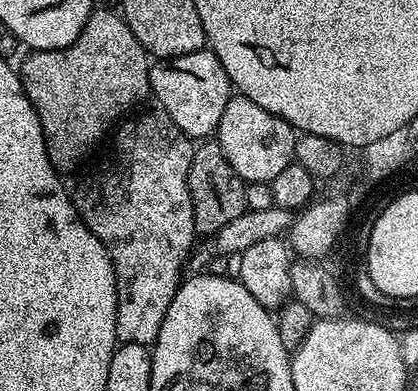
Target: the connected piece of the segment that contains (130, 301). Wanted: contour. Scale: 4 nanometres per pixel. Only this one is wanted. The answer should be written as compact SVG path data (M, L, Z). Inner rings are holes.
M162 109L156 111L148 111L145 115L140 115L137 119L128 117L123 120L115 128L114 136L116 140L112 143L112 156L108 159L108 164L101 171L93 173L89 179L84 179L77 185L76 191L74 187L74 202L76 212L80 214L84 224L90 229L90 233L94 233L94 237L98 237L98 241L102 241L102 245L110 253L110 261L114 265L114 273L116 274L116 337L120 343L133 343L134 345L142 345L148 347L155 343L158 337L158 329L162 329L162 320L166 318L166 309L170 309L170 301L174 301L174 293L180 288L182 282L182 274L184 263L189 260L190 252L193 250L192 242L198 239L196 226L194 225L194 209L190 201L190 189L188 188L188 174L190 173L190 161L194 150L193 140L188 138L186 133L182 133L182 129L178 129L178 125L174 125L174 121L170 121L170 117Z

